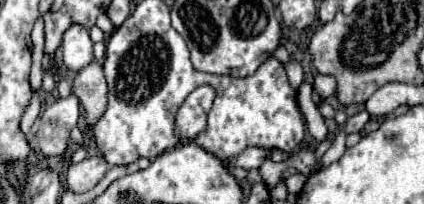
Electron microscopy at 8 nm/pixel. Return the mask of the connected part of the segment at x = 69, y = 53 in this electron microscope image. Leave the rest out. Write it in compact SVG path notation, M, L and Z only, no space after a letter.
M73 24L63 36L63 62L69 70L79 72L93 62L93 42L85 28Z

